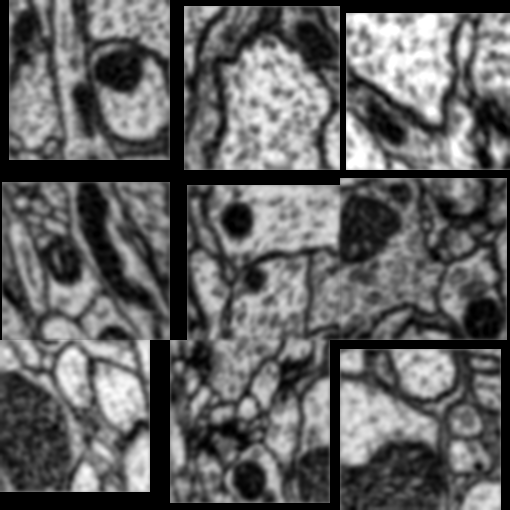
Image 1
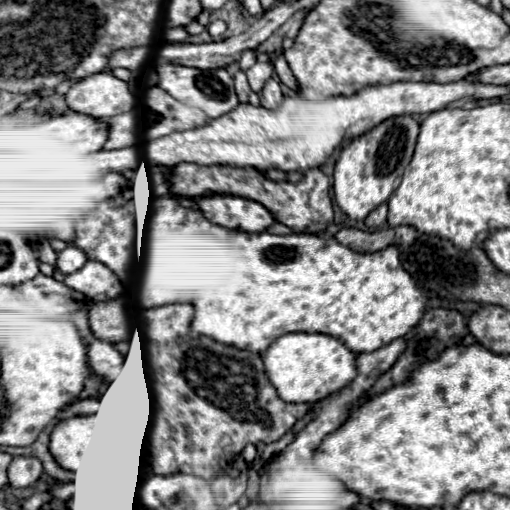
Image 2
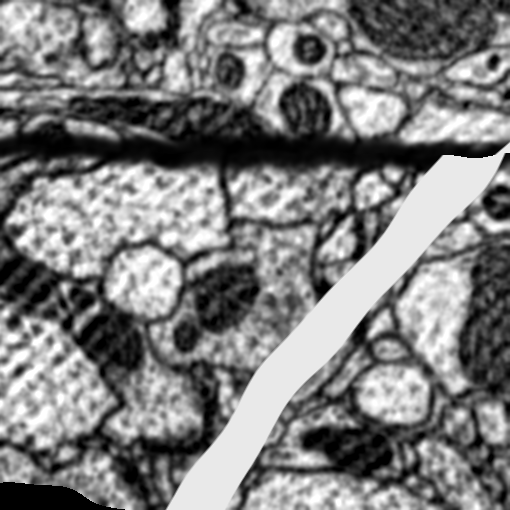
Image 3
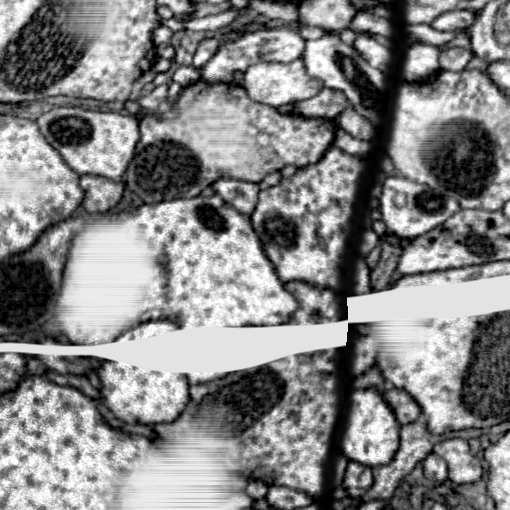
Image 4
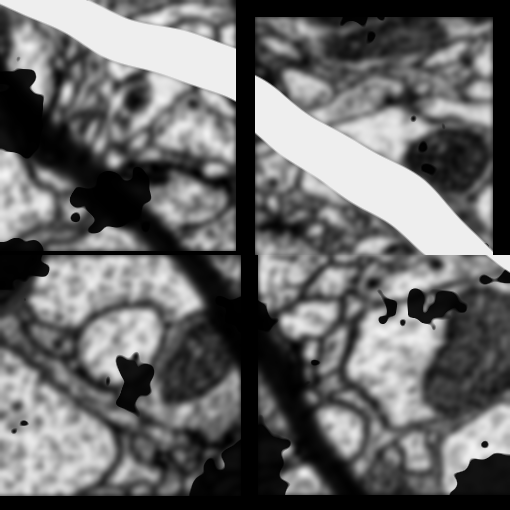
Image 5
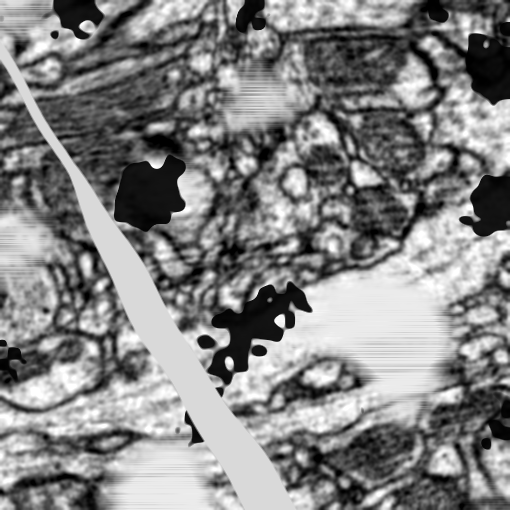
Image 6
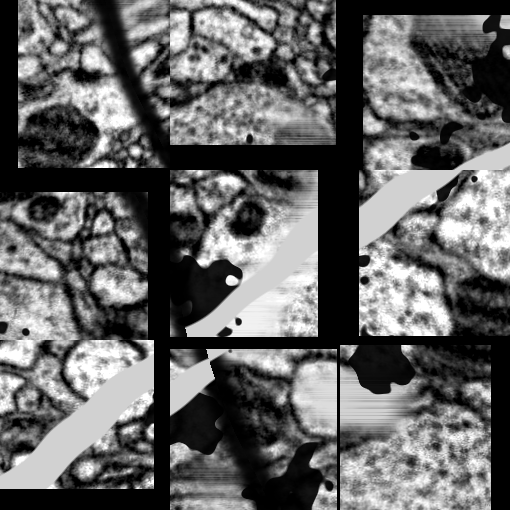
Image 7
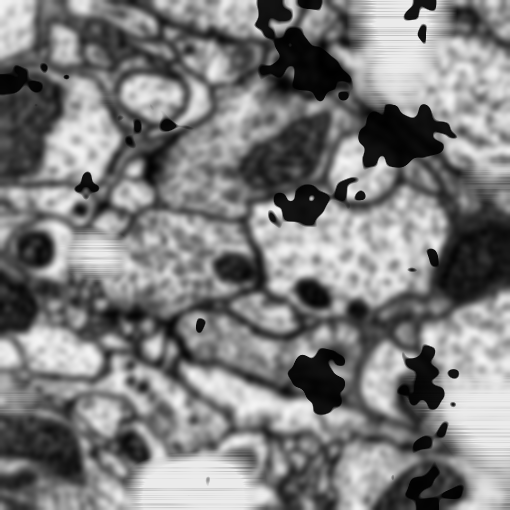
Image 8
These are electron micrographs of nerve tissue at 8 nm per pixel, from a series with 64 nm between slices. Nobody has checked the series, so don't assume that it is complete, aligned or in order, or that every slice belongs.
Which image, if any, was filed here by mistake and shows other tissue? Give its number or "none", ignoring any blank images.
6

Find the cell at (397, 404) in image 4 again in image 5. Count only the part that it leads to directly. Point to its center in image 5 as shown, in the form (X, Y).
(349, 397)

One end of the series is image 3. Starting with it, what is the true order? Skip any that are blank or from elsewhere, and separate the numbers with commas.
3, 1, 2, 8, 5, 7, 4

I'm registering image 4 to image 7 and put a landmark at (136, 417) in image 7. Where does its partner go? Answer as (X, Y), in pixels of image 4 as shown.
(352, 461)

